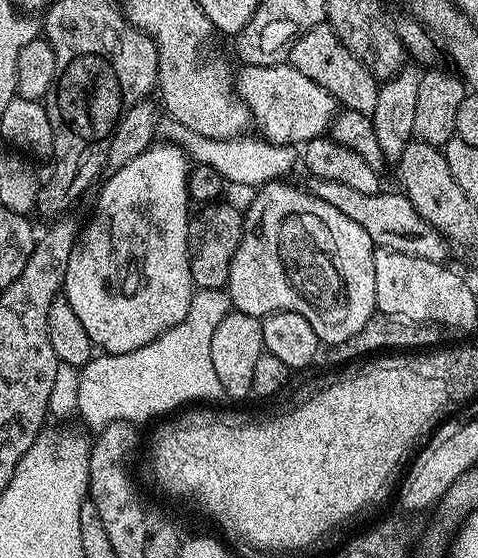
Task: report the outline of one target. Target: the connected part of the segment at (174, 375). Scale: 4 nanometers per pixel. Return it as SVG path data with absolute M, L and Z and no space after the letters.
M202 289L192 294L192 305L188 308L188 313L181 319L180 322L173 327L173 329L167 329L160 336L154 338L148 345L142 346L140 349L135 349L129 353L113 353L111 355L96 355L87 365L83 366L79 370L77 366L59 362L55 371L54 384L51 387L50 399L48 400L49 414L54 418L56 417L68 417L77 407L80 408L80 417L88 425L96 425L95 427L103 427L114 423L115 421L130 421L133 423L139 422L139 417L160 417L171 414L173 411L179 410L181 407L187 406L189 403L212 403L216 396L221 396L222 390L220 388L220 380L218 375L214 371L214 363L212 362L212 340L214 339L214 331L218 327L218 323L222 323L222 319L233 308L232 298L228 296L224 289Z

